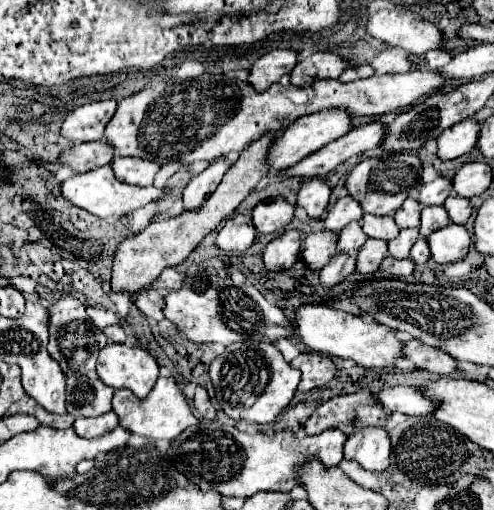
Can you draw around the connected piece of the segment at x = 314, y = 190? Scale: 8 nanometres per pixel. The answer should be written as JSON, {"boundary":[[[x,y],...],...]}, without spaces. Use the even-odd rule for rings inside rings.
{"boundary":[[[310,178],[302,184],[296,196],[296,204],[302,206],[310,218],[320,218],[328,206],[328,198],[330,198],[330,186],[320,178]]]}

